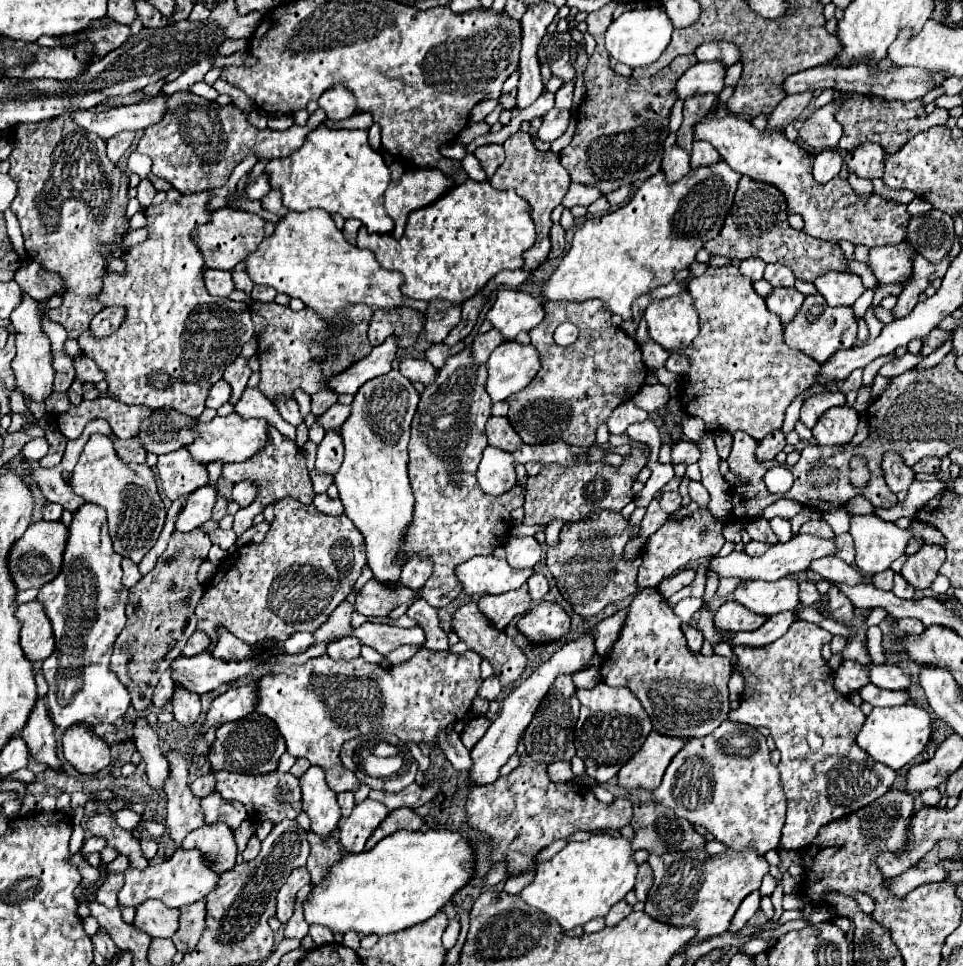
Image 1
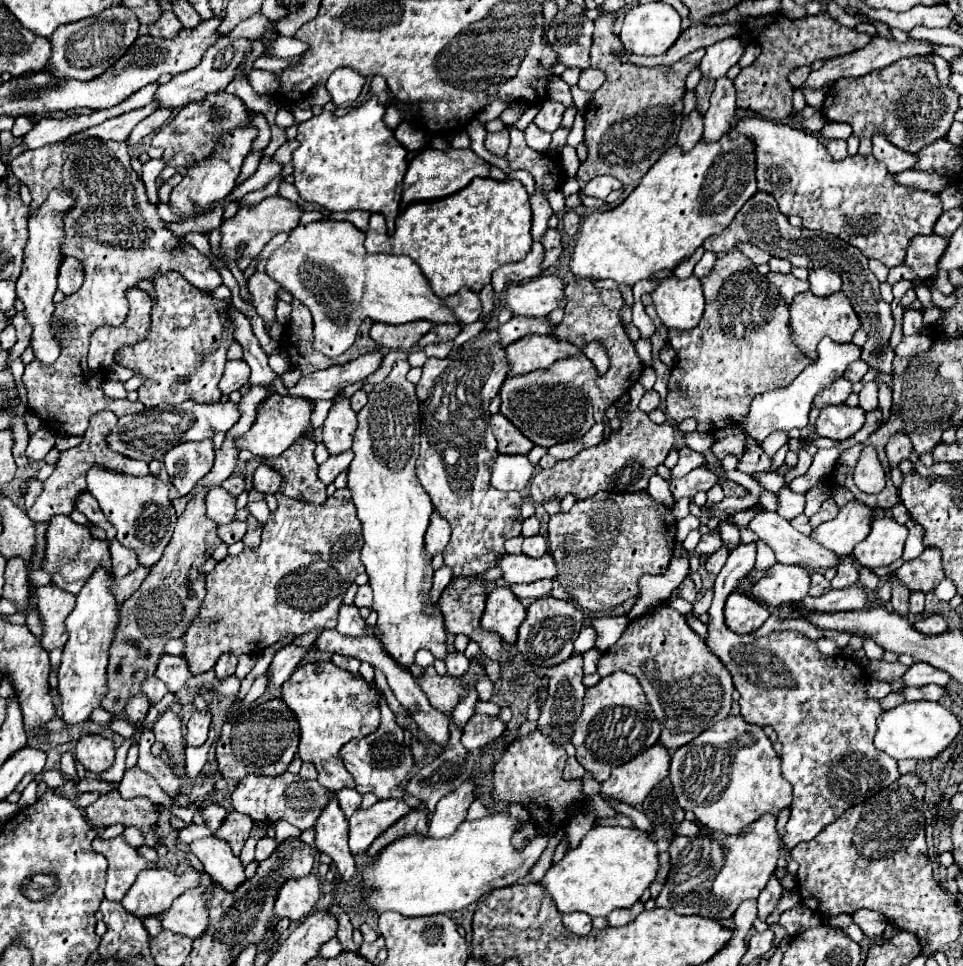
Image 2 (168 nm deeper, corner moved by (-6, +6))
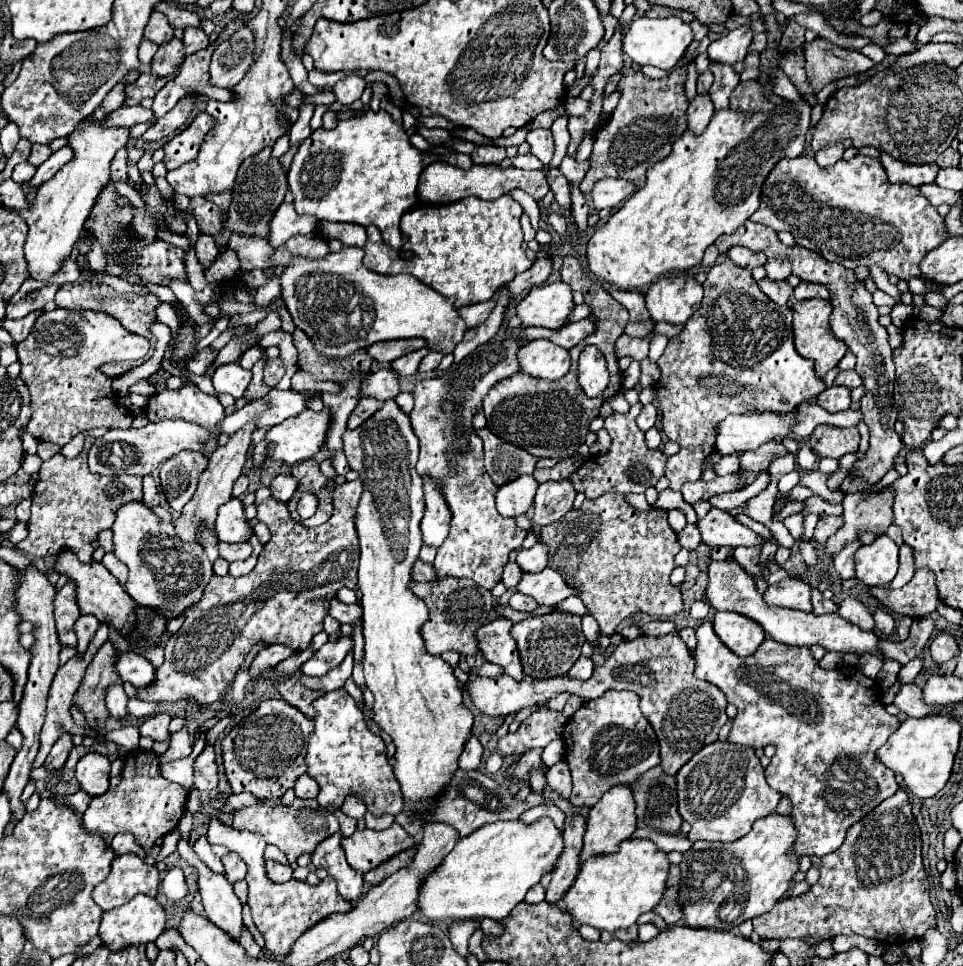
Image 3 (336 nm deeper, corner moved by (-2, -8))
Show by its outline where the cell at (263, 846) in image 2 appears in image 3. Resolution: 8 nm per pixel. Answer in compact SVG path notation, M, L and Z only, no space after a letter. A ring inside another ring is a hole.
M268 860L268 862L266 862L266 870L268 870L268 878L270 878L272 882L278 882L278 884L292 878L292 868L290 868L290 866L284 866L284 864L280 864L280 862Z

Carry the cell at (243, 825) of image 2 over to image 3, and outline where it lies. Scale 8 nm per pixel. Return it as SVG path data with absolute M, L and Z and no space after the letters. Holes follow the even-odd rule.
M230 852L226 858L222 858L222 864L224 864L224 868L226 868L226 878L228 878L228 882L234 884L234 882L246 878L248 868L246 868L244 860L242 860L236 852Z

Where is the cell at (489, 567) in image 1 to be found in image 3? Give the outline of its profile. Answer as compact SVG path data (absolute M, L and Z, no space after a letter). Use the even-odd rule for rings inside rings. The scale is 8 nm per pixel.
M544 568L538 574L526 572L522 576L522 582L518 584L518 592L532 596L542 606L554 606L554 604L566 600L568 596L578 594L578 590L568 586L564 582L564 578L552 568Z

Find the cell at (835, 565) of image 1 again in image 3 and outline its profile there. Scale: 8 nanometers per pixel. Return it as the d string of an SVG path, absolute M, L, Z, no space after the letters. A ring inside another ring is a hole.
M712 508L704 518L696 522L702 542L706 546L758 546L762 538L732 518L728 512Z

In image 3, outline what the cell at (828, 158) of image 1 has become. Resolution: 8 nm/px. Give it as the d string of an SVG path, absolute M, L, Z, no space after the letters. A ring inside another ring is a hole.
M838 142L838 144L832 144L832 146L820 148L820 150L814 154L814 158L816 158L816 162L818 162L820 166L832 166L832 164L836 164L838 160L842 160L842 154L844 154L844 146L842 146L842 142Z

